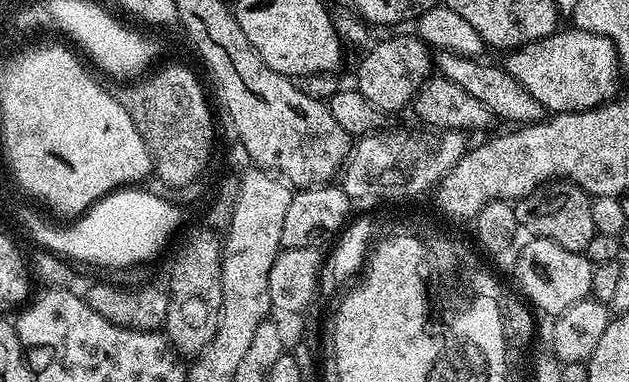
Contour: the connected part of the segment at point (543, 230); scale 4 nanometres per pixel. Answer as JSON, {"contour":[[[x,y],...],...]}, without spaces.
{"contour":[[[552,180],[538,186],[529,196],[518,199],[515,215],[519,217],[520,227],[528,230],[531,238],[553,240],[553,244],[561,244],[561,248],[569,248],[569,252],[578,254],[586,252],[589,240],[596,234],[593,228],[592,195],[586,194],[577,184]]]}

